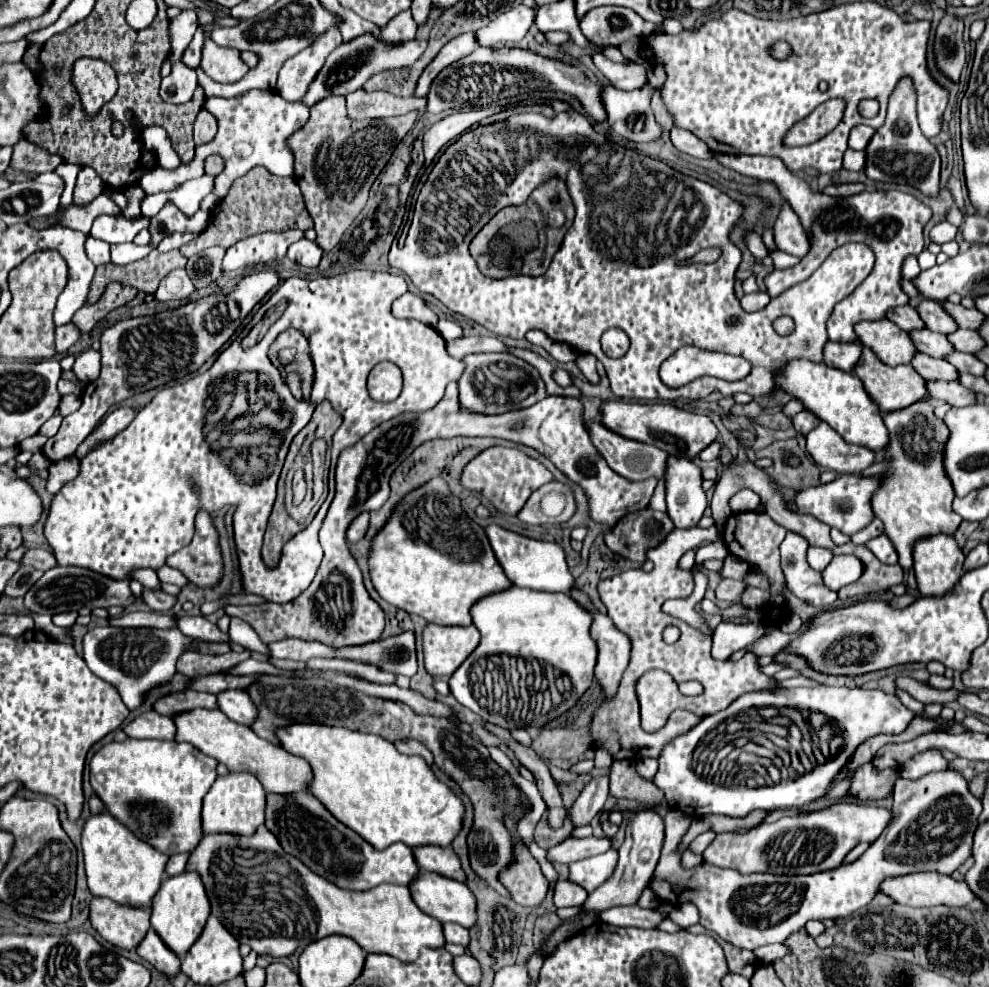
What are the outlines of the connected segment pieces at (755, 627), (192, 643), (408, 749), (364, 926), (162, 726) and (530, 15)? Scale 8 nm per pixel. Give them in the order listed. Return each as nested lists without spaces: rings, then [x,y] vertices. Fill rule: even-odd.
[[[722,621],[714,629],[712,655],[716,659],[728,659],[732,653],[752,645],[764,633],[762,623],[730,623]]]
[[[94,627],[84,639],[84,661],[94,675],[112,683],[130,711],[136,711],[144,703],[144,695],[154,687],[166,685],[174,673],[180,653],[200,651],[200,655],[224,655],[230,651],[230,643],[210,643],[194,637],[186,637],[178,629],[120,629],[120,627]]]
[[[404,739],[404,741],[396,741],[394,747],[404,753],[404,755],[420,755],[428,765],[432,765],[432,753],[420,743],[420,741],[410,741],[410,739]]]
[[[264,825],[254,837],[202,837],[190,853],[186,871],[200,873],[212,915],[258,955],[286,957],[334,933],[356,939],[366,953],[386,953],[404,963],[418,959],[424,947],[440,949],[446,945],[442,923],[416,907],[408,887],[384,883],[364,893],[344,891],[288,855]]]
[[[146,711],[128,723],[124,727],[124,733],[134,739],[174,739],[176,725],[166,715]]]
[[[514,5],[502,15],[498,15],[490,25],[476,31],[476,39],[482,47],[496,47],[496,41],[516,43],[524,39],[530,25],[534,23],[536,9],[526,5]]]

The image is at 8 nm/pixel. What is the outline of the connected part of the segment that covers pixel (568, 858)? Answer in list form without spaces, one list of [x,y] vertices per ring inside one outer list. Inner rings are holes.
[[[568,837],[556,847],[548,849],[548,859],[558,861],[558,863],[574,863],[586,857],[600,855],[612,847],[612,841],[608,837],[588,837],[588,839],[578,839],[578,837]]]

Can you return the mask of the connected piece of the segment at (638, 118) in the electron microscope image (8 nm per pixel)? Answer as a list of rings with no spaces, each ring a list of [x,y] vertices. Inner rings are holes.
[[[646,83],[642,89],[622,91],[612,85],[602,87],[602,103],[608,115],[608,125],[628,141],[652,141],[660,137],[660,127],[654,121],[650,99],[656,87]]]

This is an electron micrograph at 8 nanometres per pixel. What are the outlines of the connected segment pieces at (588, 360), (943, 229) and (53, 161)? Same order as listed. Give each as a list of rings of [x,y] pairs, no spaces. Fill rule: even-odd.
[[[580,355],[576,359],[576,363],[588,381],[594,384],[599,382],[600,376],[596,370],[597,359],[593,355]]]
[[[940,222],[934,225],[932,231],[930,231],[930,241],[938,243],[938,245],[942,245],[946,241],[952,241],[954,237],[956,237],[956,227],[949,222]]]
[[[20,139],[12,149],[14,153],[12,153],[10,167],[16,171],[46,173],[46,171],[54,171],[62,163],[60,155],[52,155],[26,139]]]

